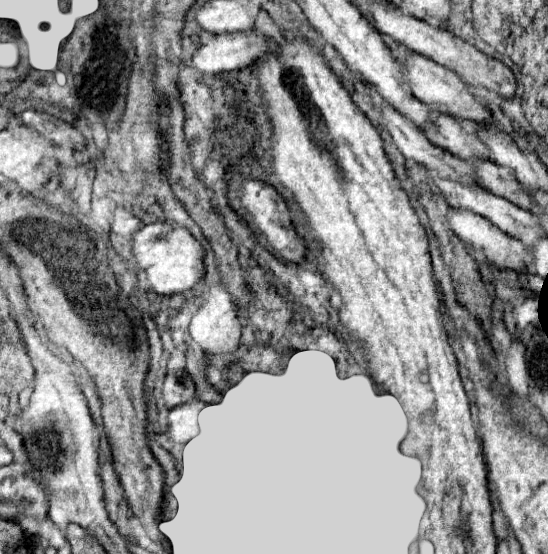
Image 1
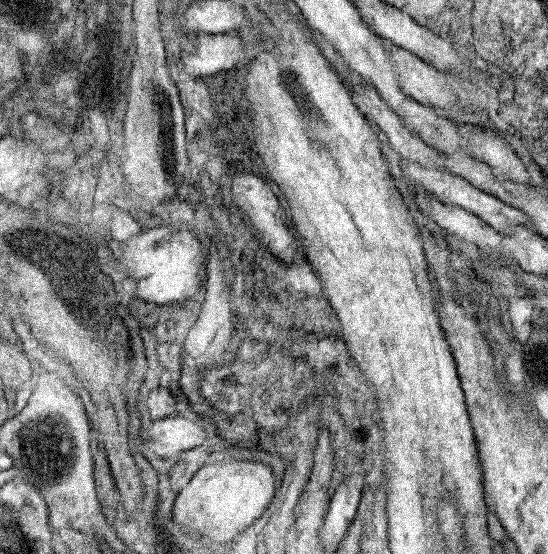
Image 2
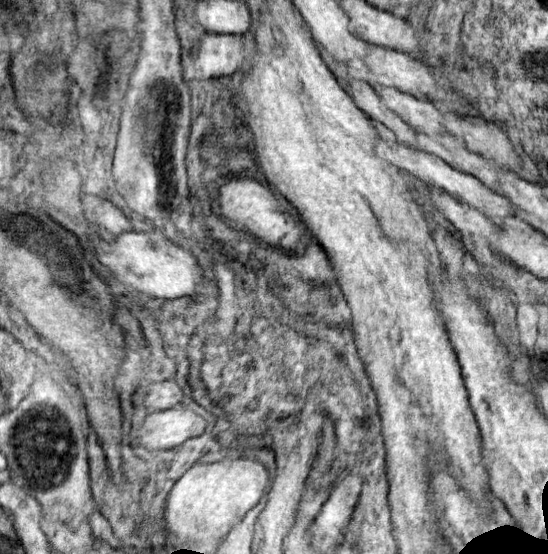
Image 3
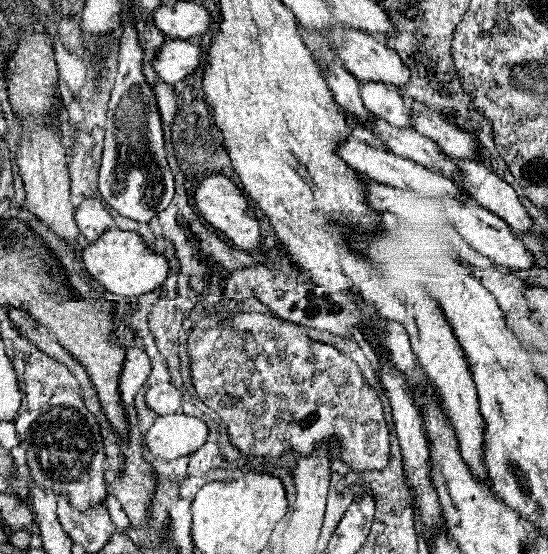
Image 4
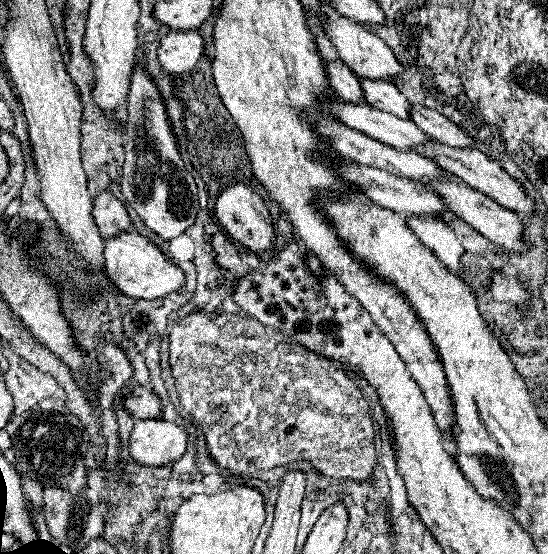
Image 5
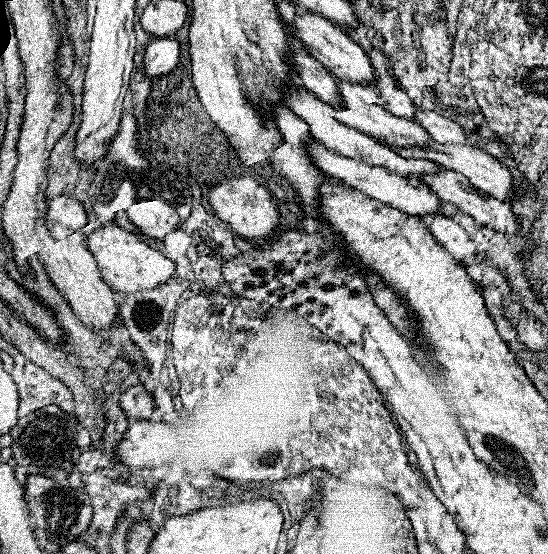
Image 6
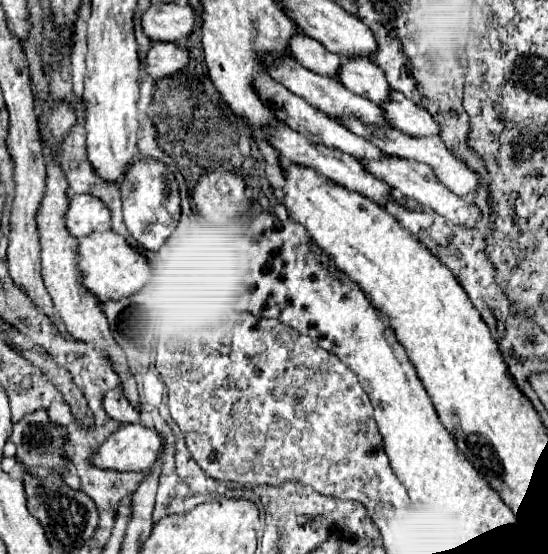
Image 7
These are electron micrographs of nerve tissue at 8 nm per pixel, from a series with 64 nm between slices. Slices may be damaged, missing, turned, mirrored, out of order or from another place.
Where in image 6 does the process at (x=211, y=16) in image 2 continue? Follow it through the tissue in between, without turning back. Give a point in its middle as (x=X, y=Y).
(x=160, y=18)

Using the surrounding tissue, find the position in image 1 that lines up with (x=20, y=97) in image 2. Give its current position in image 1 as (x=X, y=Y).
(x=15, y=96)

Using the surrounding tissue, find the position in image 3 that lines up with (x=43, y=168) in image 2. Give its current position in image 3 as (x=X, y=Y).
(x=34, y=157)

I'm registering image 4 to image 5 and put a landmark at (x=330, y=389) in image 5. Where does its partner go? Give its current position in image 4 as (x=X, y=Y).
(x=339, y=378)

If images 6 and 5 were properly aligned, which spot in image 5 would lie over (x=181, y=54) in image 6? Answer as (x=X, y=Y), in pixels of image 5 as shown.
(x=196, y=49)

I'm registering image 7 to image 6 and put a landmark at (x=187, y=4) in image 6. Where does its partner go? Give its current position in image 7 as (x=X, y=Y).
(x=205, y=9)

